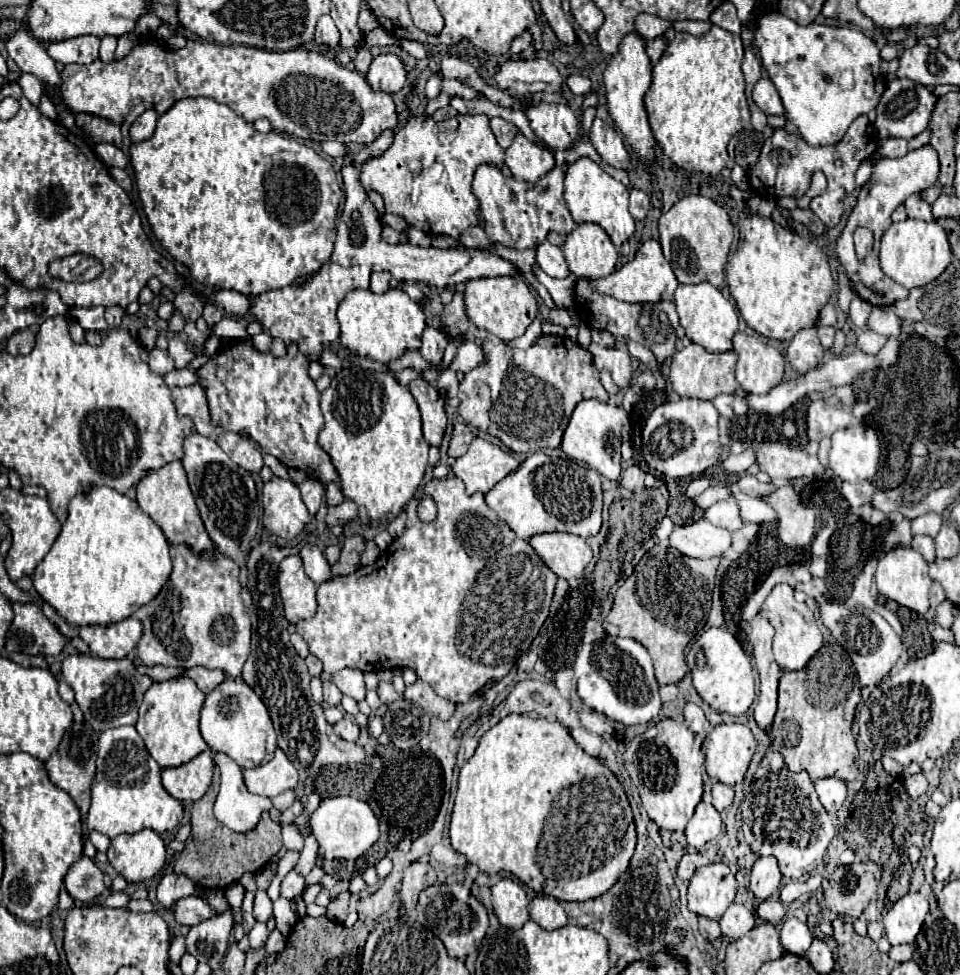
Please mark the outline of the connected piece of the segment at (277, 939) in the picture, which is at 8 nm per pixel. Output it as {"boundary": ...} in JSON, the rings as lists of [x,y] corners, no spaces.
{"boundary":[[[274,929],[268,935],[266,945],[266,954],[265,956],[270,955],[274,952],[283,951],[286,946],[287,938],[283,936],[277,929]]]}

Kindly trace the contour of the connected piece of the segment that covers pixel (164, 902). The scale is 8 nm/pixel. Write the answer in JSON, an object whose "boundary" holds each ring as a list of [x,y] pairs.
{"boundary":[[[177,873],[165,875],[157,887],[157,901],[169,913],[173,911],[175,901],[179,901],[183,897],[191,897],[191,895],[203,895],[203,889],[199,885],[195,885],[189,877],[177,875]]]}

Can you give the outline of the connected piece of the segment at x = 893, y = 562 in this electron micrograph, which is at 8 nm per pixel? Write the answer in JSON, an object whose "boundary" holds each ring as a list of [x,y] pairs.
{"boundary":[[[897,547],[889,551],[883,559],[879,559],[879,567],[875,571],[875,585],[881,595],[887,599],[897,601],[899,605],[905,605],[919,615],[923,615],[929,609],[929,587],[931,587],[931,577],[927,575],[927,561],[913,551],[911,547]]]}

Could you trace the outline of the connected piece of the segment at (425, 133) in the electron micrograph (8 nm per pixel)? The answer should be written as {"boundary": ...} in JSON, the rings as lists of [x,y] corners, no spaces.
{"boundary":[[[425,113],[411,117],[397,133],[393,145],[379,157],[369,157],[365,163],[359,165],[359,181],[365,189],[377,191],[385,201],[385,211],[403,217],[411,227],[421,229],[423,233],[435,235],[449,235],[459,237],[467,227],[481,225],[479,221],[479,201],[471,191],[471,181],[475,169],[483,163],[501,167],[505,161],[505,149],[499,147],[487,115],[461,115],[433,121]]]}

